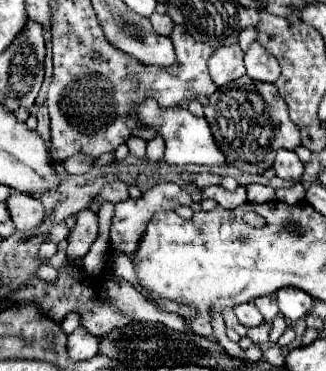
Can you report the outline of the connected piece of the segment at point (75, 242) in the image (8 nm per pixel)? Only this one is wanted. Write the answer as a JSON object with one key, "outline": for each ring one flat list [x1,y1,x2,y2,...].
{"outline":[[82,210,78,214,78,222,74,226,74,230,68,236,68,258,84,258,86,252,90,250,92,242,98,236,98,216,94,210]]}

